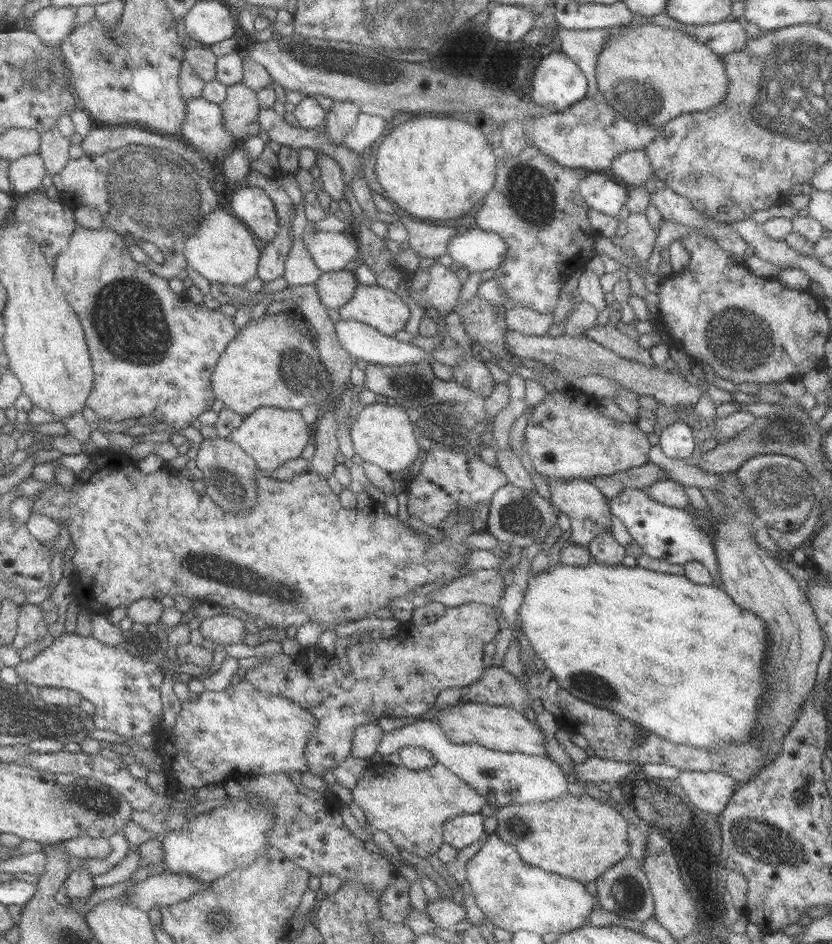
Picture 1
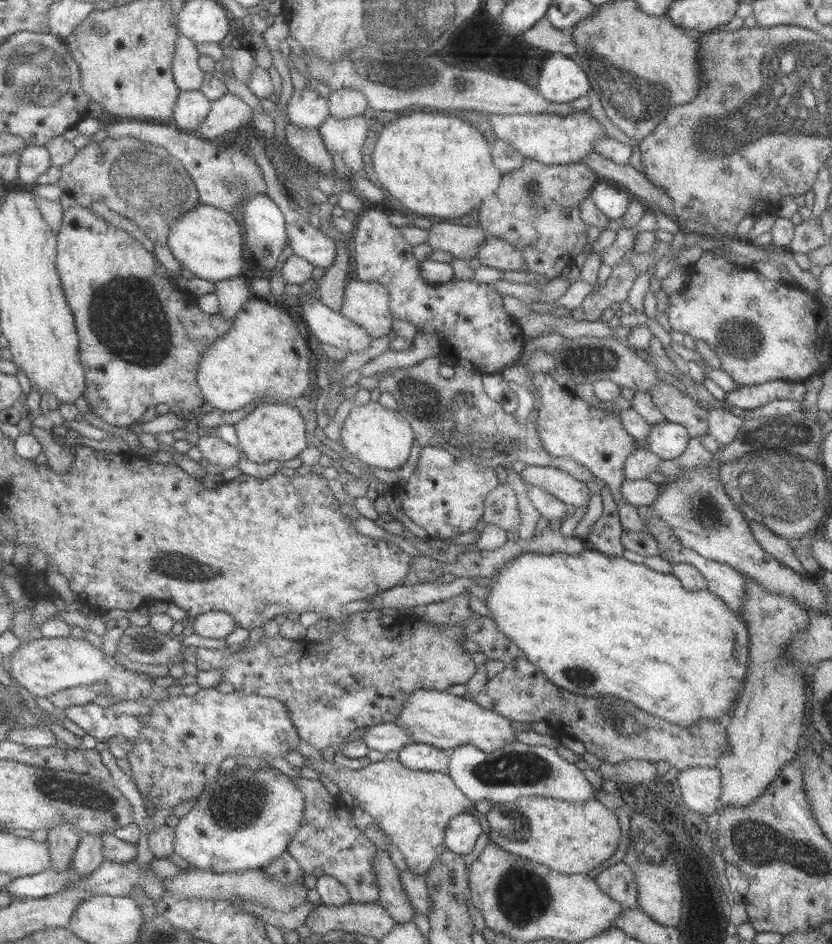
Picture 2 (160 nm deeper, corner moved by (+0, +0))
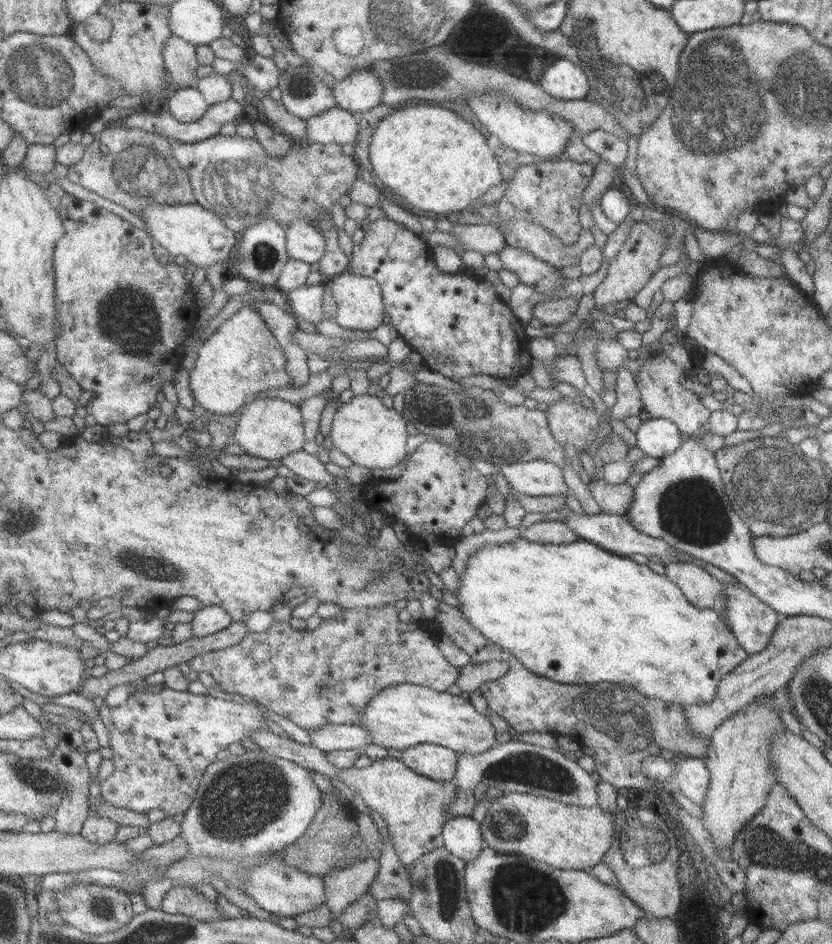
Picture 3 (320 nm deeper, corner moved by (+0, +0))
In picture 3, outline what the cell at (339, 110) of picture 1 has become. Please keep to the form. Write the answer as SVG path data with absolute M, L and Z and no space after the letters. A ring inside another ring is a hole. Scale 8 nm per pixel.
M369 68L353 71L343 80L332 85L332 93L337 108L365 114L373 106L380 104L383 83Z

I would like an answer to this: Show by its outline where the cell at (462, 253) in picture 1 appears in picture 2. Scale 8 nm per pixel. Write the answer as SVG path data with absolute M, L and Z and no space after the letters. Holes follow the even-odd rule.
M487 236L474 256L483 266L500 271L522 272L526 268L522 252L499 238Z

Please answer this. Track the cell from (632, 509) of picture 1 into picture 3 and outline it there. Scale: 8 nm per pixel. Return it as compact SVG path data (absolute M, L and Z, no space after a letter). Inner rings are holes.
M722 584L724 592L723 606L725 606L725 619L726 624L733 637L737 640L737 645L741 646L743 651L747 652L747 655L753 655L761 652L763 648L767 647L775 626L779 622L780 617L778 613L775 613L769 606L763 604L752 592L742 584L730 585Z

